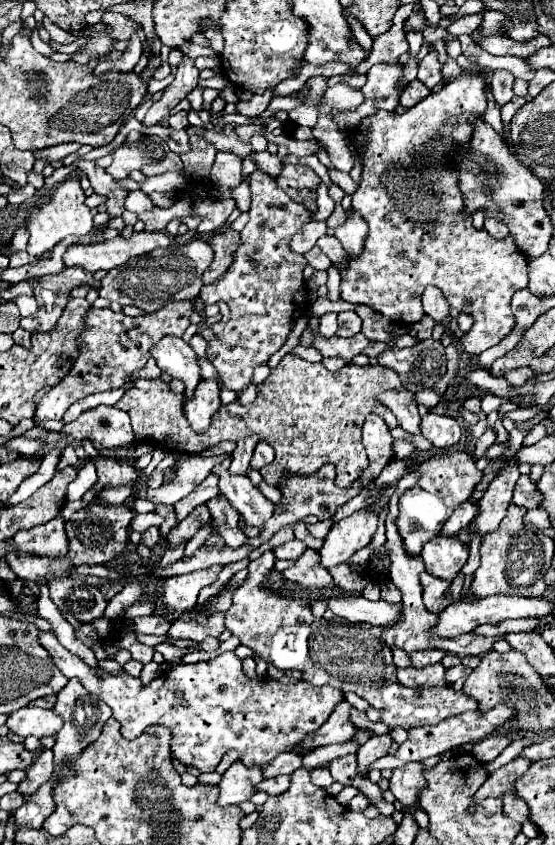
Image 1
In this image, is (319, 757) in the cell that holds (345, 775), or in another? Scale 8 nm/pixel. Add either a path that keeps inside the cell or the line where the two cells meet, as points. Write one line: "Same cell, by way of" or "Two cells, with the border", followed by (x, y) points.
Two cells, with the border (328, 766), (329, 762), (331, 762), (331, 760), (334, 760), (335, 758), (347, 756), (347, 754), (356, 754)

